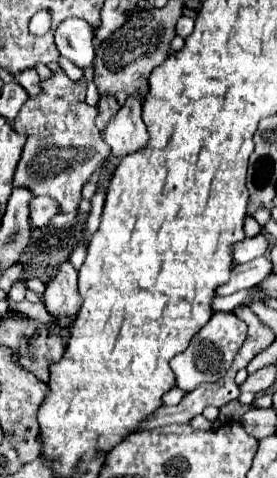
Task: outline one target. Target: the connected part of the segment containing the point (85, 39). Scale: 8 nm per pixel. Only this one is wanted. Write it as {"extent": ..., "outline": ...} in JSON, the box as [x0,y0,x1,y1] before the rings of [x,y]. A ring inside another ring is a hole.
{"extent":[55,18,95,70],"outline":[[[67,18],[55,30],[55,44],[63,58],[71,60],[75,66],[87,70],[93,66],[95,46],[93,28],[79,18]]]}

